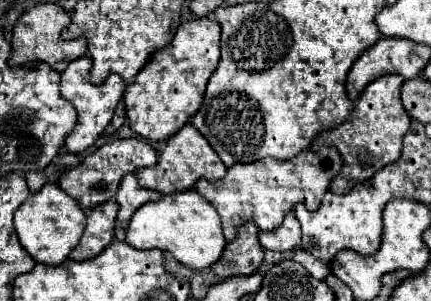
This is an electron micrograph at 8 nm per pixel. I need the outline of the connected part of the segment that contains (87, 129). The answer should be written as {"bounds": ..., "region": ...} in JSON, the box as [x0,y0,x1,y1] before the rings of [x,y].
{"bounds":[60,57,126,153],"region":[[[80,57],[76,61],[72,61],[72,65],[66,67],[66,71],[62,73],[62,81],[60,81],[60,89],[62,89],[62,95],[76,107],[78,111],[78,123],[76,127],[72,129],[72,133],[66,137],[64,141],[64,147],[70,151],[70,153],[82,153],[86,151],[88,147],[94,145],[94,141],[102,135],[102,131],[106,129],[106,125],[112,121],[114,117],[114,109],[116,105],[120,103],[122,95],[124,95],[124,89],[126,89],[126,83],[124,79],[120,79],[118,75],[110,75],[102,85],[92,85],[90,83],[90,69],[92,69],[92,61],[90,57]]]}

